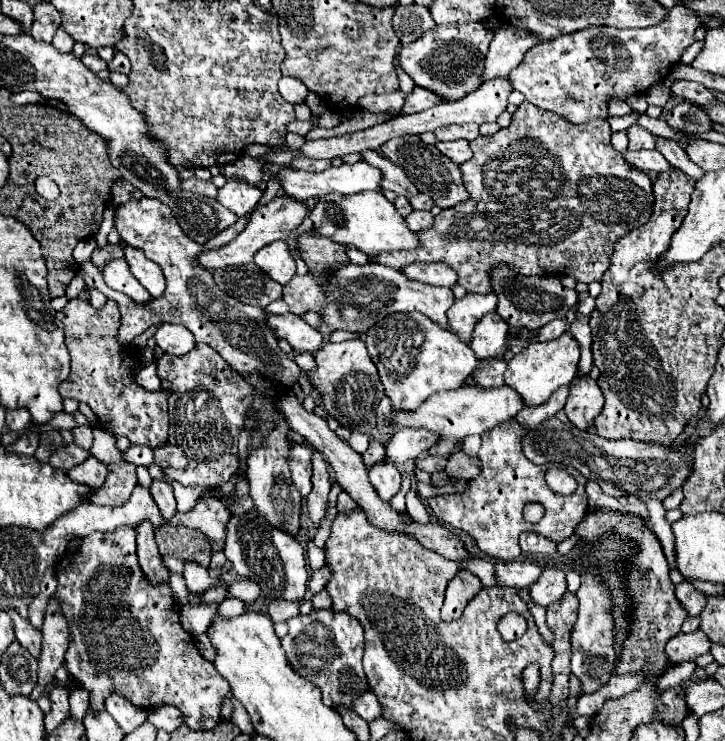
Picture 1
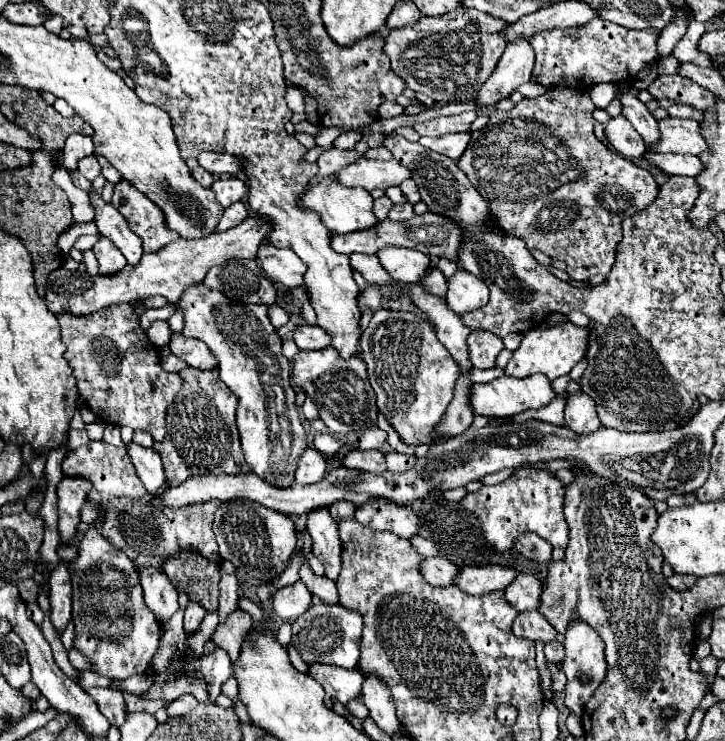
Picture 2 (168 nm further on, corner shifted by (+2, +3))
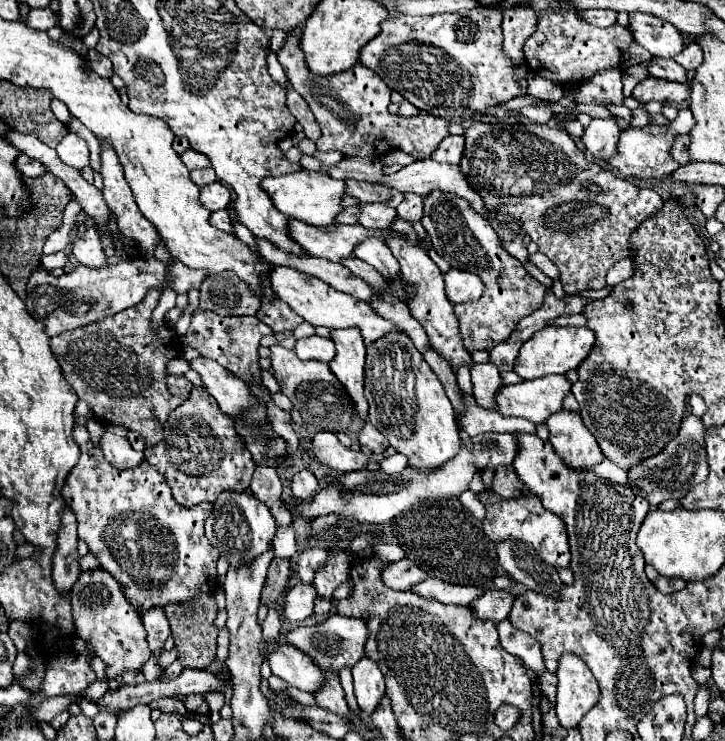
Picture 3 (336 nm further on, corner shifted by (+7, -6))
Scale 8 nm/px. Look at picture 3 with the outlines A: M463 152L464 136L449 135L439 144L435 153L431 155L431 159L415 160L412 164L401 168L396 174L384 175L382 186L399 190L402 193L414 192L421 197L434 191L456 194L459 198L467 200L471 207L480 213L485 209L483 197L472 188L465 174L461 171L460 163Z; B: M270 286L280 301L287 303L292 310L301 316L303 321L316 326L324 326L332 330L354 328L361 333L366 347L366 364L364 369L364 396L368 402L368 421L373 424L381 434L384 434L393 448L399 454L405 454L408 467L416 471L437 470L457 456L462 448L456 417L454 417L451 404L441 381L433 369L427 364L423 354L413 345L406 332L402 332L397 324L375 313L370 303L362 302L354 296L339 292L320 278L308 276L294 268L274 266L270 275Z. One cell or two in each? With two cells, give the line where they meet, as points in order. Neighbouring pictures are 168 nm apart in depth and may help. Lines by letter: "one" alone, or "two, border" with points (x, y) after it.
A: two, border (431, 159), (445, 162), (459, 165)
B: two, border (401, 331), (394, 330), (385, 333), (366, 347)

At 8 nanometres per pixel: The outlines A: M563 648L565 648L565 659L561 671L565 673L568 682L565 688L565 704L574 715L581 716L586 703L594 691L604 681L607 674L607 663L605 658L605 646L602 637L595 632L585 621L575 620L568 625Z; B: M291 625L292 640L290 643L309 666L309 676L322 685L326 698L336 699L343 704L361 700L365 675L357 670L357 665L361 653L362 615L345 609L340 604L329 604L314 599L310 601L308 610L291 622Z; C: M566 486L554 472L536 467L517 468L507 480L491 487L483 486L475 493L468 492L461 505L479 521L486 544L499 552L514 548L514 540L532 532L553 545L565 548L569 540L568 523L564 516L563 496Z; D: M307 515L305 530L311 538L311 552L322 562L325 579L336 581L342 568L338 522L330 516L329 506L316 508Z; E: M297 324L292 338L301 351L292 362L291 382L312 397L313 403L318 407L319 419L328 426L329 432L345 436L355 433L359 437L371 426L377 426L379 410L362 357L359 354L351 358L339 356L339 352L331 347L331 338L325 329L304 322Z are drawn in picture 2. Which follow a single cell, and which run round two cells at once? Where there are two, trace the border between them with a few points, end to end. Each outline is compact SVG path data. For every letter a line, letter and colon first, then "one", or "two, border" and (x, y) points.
A: one
B: two, border (309, 666), (313, 663), (325, 663), (343, 668), (356, 668)
C: one
D: one
E: two, border (330, 346), (315, 349), (301, 351)

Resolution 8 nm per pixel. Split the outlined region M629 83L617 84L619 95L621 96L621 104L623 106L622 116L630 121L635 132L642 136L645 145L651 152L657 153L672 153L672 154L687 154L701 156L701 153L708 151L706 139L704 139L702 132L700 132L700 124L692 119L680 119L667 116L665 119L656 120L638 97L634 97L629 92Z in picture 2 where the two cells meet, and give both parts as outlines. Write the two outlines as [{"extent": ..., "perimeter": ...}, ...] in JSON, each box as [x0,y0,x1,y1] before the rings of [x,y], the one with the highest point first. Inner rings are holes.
[{"extent":[617,83,659,148],"perimeter":[[[629,83],[617,84],[623,106],[621,114],[626,117],[627,121],[630,121],[635,132],[642,136],[645,145],[650,148],[659,140],[658,120],[648,110],[647,104],[644,104],[638,97],[634,97],[629,92],[629,86]]]},{"extent":[648,116,708,156],"perimeter":[[[667,116],[658,120],[658,126],[659,140],[648,148],[651,152],[701,156],[708,151],[697,121]]]}]

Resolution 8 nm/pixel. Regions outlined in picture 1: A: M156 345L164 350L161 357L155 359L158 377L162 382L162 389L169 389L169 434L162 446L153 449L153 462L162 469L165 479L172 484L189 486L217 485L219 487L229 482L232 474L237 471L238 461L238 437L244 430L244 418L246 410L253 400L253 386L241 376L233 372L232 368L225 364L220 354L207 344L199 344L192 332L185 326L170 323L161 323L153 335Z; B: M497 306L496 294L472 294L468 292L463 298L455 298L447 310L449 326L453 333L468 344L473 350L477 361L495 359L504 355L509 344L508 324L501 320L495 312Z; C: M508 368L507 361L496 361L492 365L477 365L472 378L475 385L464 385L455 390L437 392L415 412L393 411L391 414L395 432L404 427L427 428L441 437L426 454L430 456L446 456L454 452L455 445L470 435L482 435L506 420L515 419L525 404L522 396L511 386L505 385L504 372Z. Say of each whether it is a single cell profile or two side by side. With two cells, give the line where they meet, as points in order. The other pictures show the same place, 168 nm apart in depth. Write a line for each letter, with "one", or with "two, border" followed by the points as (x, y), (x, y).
A: two, border (197, 343), (183, 355), (165, 353)
B: two, border (494, 311), (488, 311), (475, 324), (471, 337), (466, 342)
C: two, border (476, 384), (484, 387), (505, 385)

